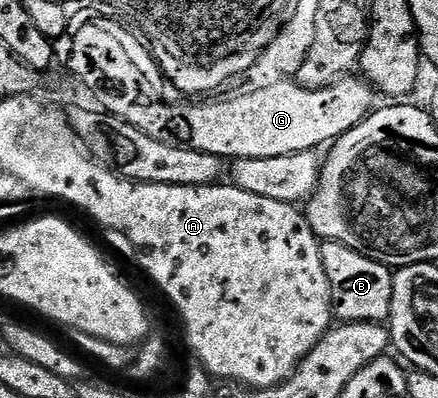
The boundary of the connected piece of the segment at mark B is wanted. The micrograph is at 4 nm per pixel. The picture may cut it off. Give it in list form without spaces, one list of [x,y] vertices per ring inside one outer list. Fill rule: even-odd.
[[[320,243],[321,262],[331,287],[331,307],[334,315],[343,322],[369,320],[383,322],[391,315],[393,302],[393,272],[376,260],[362,256],[340,244]]]

